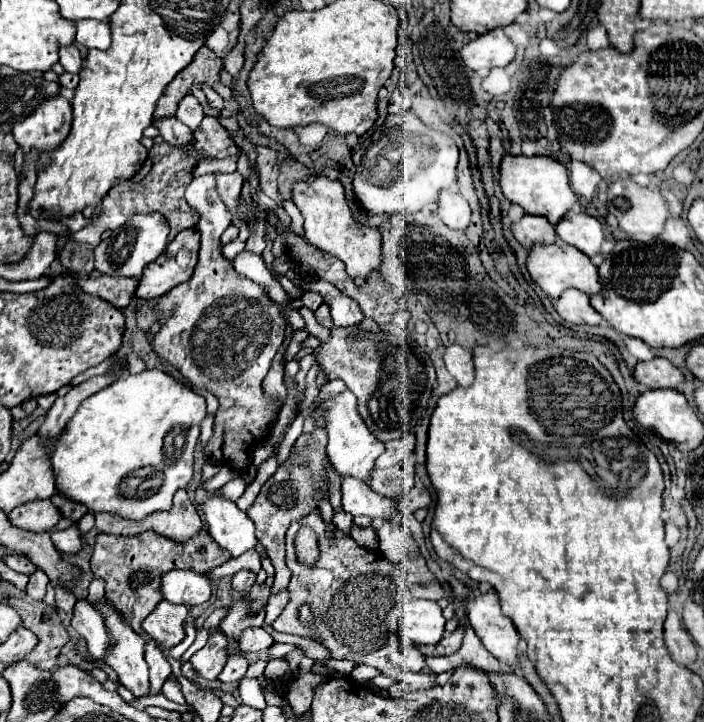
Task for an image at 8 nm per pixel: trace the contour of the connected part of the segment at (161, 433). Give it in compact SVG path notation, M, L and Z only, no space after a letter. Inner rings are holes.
M144 370L142 374L124 374L114 384L88 396L66 424L58 448L52 456L58 490L84 504L90 512L114 512L124 518L140 520L158 510L172 508L176 490L192 480L194 448L200 436L200 422L206 418L206 400L186 384L162 370Z

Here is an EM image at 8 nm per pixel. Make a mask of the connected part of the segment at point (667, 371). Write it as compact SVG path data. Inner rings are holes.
M666 358L638 362L634 370L634 378L650 390L656 390L656 388L682 390L684 386L684 374Z

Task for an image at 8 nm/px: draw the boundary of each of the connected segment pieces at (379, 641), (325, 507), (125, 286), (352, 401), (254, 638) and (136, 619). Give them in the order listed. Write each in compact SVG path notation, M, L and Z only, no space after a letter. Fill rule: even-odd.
M314 510L310 516L306 516L300 522L294 522L286 532L286 564L292 572L290 580L290 602L284 608L284 612L272 622L272 628L276 632L294 634L294 636L312 636L318 634L320 644L330 650L332 658L338 660L352 660L356 664L368 664L374 666L380 674L400 682L406 666L406 658L398 648L398 636L396 624L388 622L388 614L396 604L398 594L398 582L404 580L404 572L396 566L392 566L380 552L368 550L358 546L350 536L344 536L340 530L336 530L334 542L328 542L326 536L326 524L322 522L318 510ZM300 526L310 526L318 536L318 562L312 566L302 564L302 560L296 560L296 548L294 548L294 536ZM300 606L310 606L316 628L302 628L298 620ZM366 614L374 618L374 622L366 622Z
M324 498L324 500L320 502L319 510L324 521L329 524L328 532L330 533L330 537L332 538L334 529L334 525L332 525L334 512L330 504L329 498Z
M98 276L94 280L82 278L78 282L78 286L84 292L88 292L92 296L100 296L100 298L108 300L112 306L122 310L122 308L130 306L130 302L136 294L136 288L138 288L138 280L128 278L128 276Z
M344 390L336 398L324 402L322 408L326 410L324 418L326 418L326 430L328 430L326 452L328 452L328 458L334 466L334 470L340 476L358 476L358 480L364 480L364 482L370 480L370 472L374 470L374 462L382 454L384 444L370 434L364 420L358 416L356 396L350 390Z
M248 628L240 636L240 648L244 652L266 652L272 644L274 640L264 628Z
M204 529L184 544L177 544L156 532L146 530L136 536L98 534L90 566L96 578L106 580L106 600L124 614L126 622L134 628L136 634L146 636L146 632L142 632L142 622L162 600L162 594L158 592L158 582L164 572L170 572L174 568L186 568L204 574L206 570L216 568L230 559L230 554L221 550Z

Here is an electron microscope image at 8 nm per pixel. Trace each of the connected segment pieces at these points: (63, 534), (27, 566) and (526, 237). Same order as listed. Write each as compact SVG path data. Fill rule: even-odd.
M70 526L66 530L56 530L50 534L54 546L60 550L60 552L66 552L66 554L76 554L82 546L80 542L80 532L76 526Z
M20 554L6 556L4 562L6 562L8 568L12 568L12 570L16 570L16 572L22 572L22 574L30 574L30 572L34 572L34 568L36 568L26 556L20 556Z
M526 214L520 222L512 224L512 232L514 232L516 240L524 246L558 244L558 236L554 232L554 226L544 216Z

